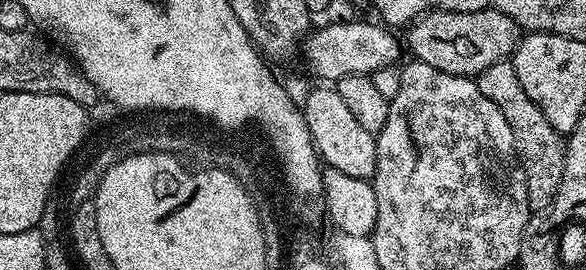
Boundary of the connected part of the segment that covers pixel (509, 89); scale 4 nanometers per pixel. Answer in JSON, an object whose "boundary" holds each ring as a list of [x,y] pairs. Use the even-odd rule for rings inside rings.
{"boundary":[[[514,60],[498,61],[491,67],[485,67],[485,71],[474,78],[474,83],[481,95],[485,95],[485,99],[493,99],[493,103],[497,103],[497,111],[505,115],[505,123],[509,123],[509,131],[513,131],[515,153],[525,171],[529,207],[533,211],[546,209],[553,203],[557,187],[561,187],[561,175],[565,175],[567,147],[564,134],[555,130],[553,123],[541,115],[541,107],[537,107],[537,103],[525,95],[525,87],[521,87],[521,82],[517,79]]]}

